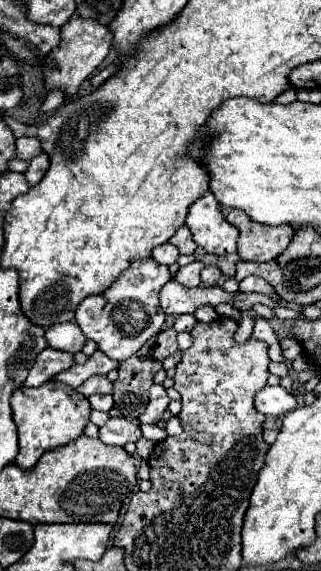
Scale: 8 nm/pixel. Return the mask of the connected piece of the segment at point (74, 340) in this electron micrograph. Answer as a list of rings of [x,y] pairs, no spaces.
[[[59,323],[55,327],[49,327],[45,331],[45,339],[49,347],[69,353],[79,353],[87,341],[77,323]]]

